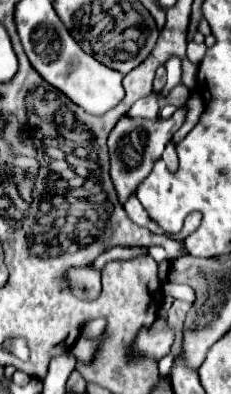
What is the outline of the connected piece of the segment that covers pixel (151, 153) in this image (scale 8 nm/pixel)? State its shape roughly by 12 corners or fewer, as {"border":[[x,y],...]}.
{"border":[[123,117],[109,133],[109,175],[121,205],[183,125]]}

